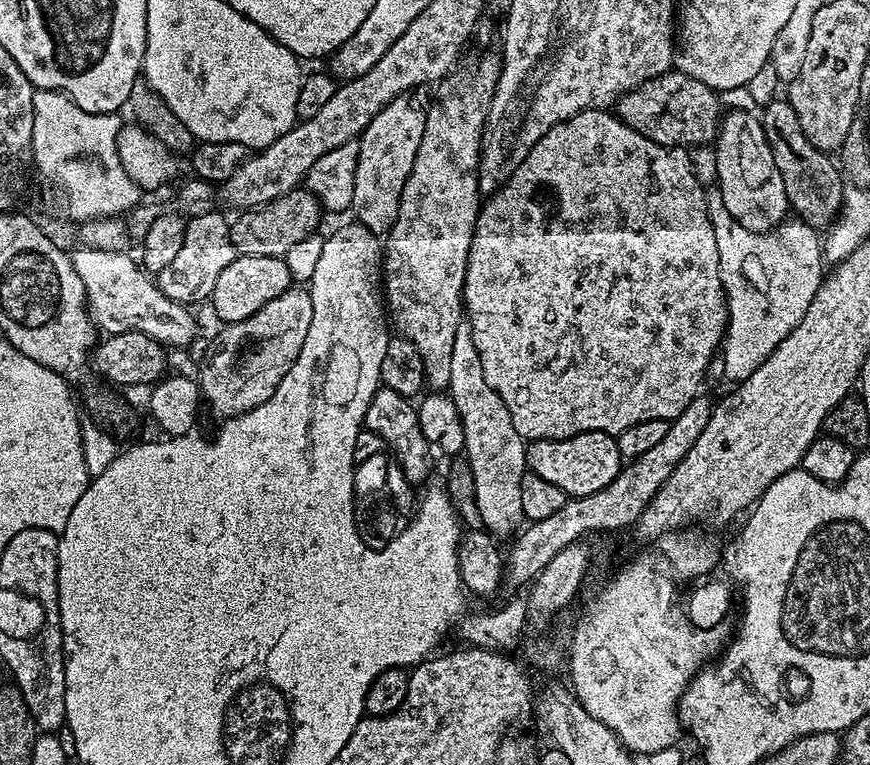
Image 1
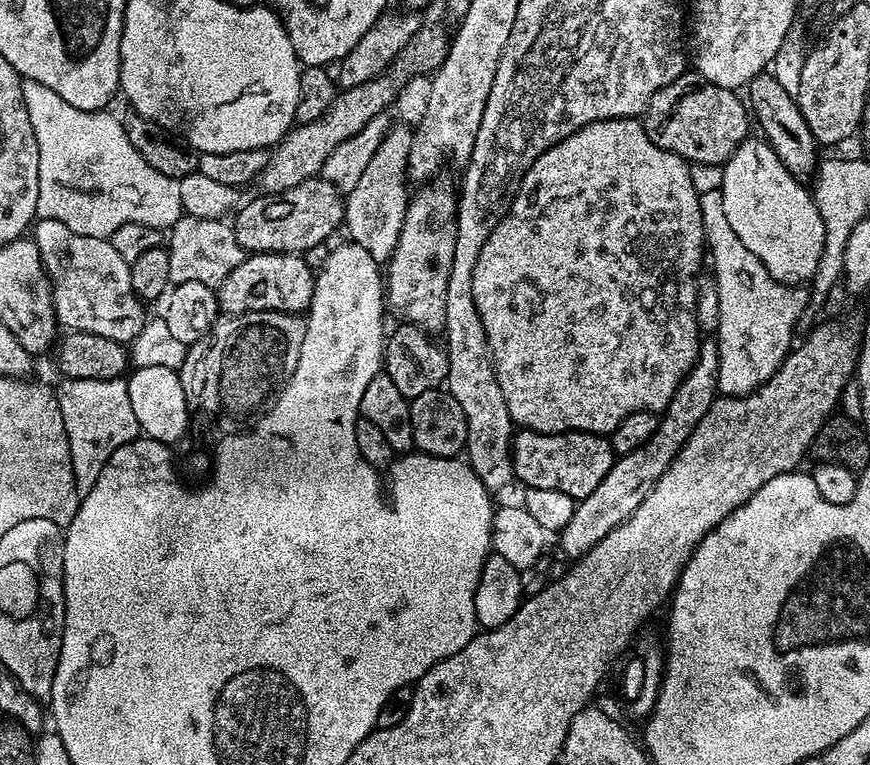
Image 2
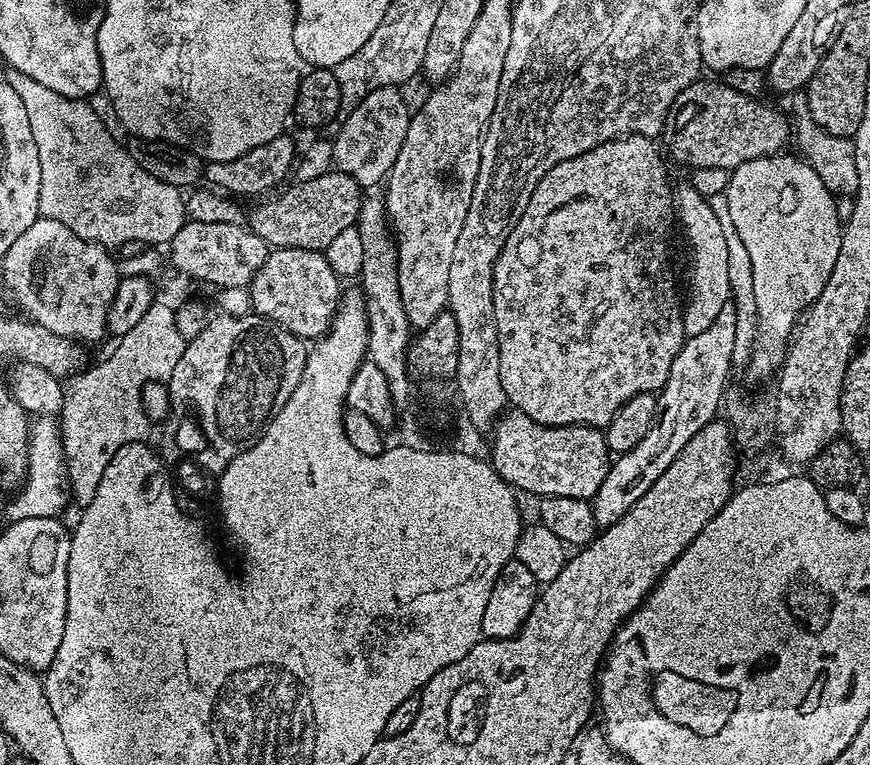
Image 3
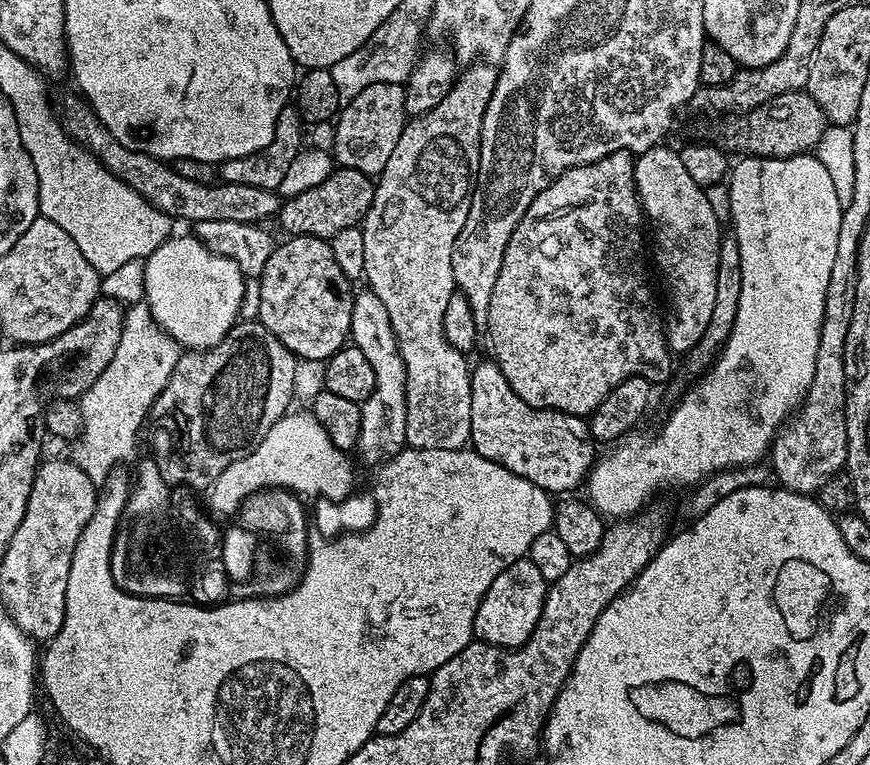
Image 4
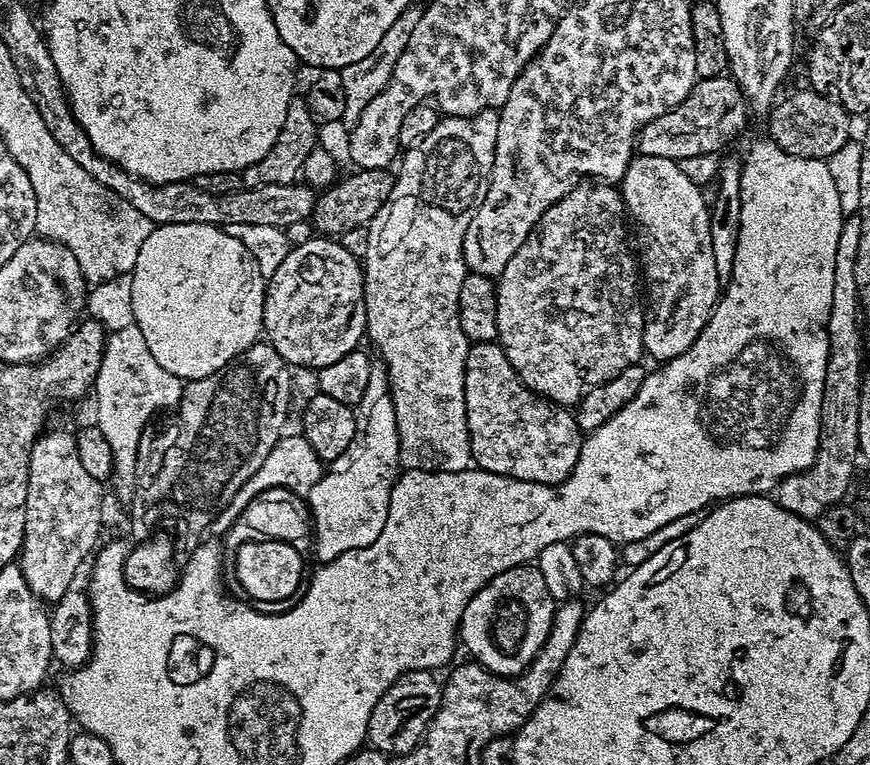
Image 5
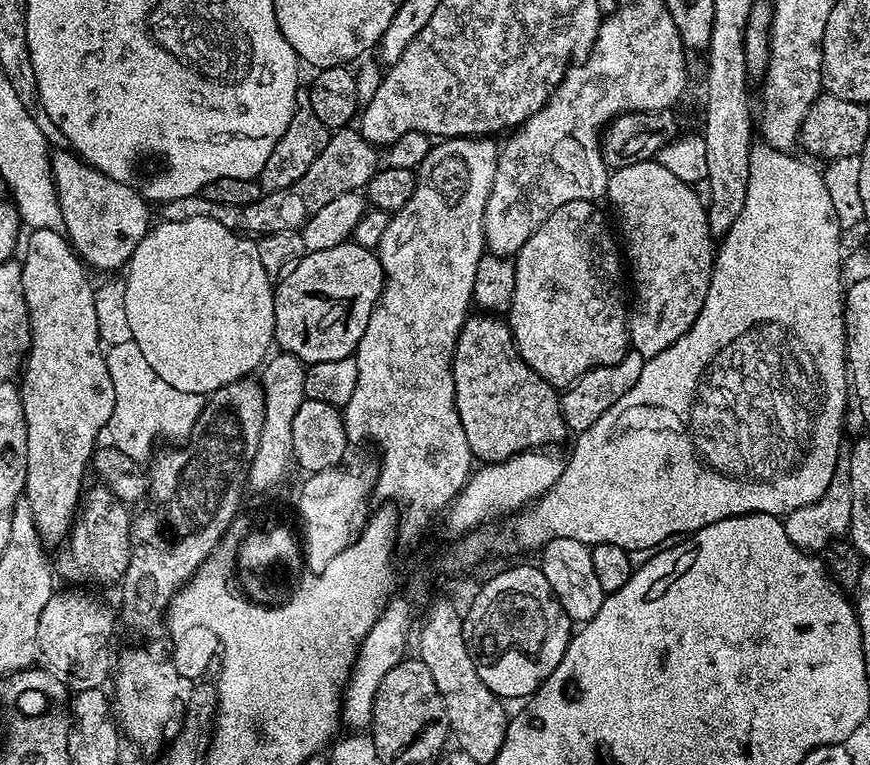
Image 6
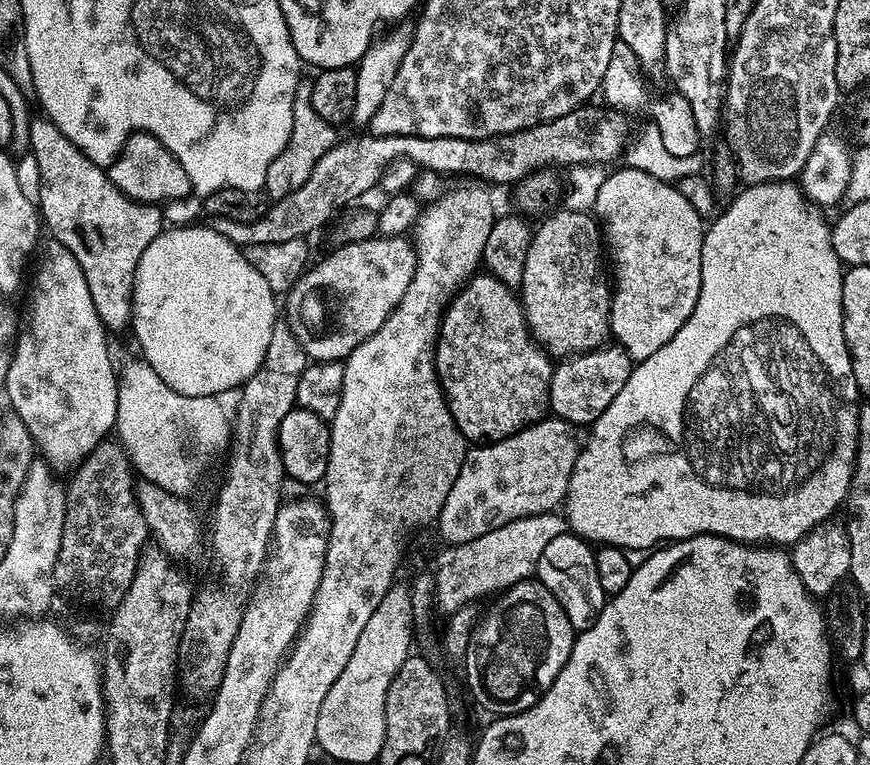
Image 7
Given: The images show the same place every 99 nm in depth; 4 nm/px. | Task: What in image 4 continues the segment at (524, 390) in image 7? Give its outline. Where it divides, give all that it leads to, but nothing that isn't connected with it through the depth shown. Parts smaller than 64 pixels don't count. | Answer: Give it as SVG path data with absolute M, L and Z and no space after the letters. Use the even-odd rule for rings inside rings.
M495 362L480 364L477 368L475 365L471 374L470 444L475 452L518 474L518 478L526 478L526 482L532 482L544 492L575 493L572 491L585 483L598 456L589 421L583 416L539 409L522 402Z

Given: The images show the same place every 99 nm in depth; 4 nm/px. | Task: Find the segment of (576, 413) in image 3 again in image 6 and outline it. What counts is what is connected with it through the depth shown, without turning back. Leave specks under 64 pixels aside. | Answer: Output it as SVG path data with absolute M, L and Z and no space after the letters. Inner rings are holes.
M590 200L566 202L566 206L558 206L558 210L554 210L550 214L550 218L546 218L546 222L542 222L542 226L538 226L538 230L534 230L534 234L520 247L519 252L514 257L516 265L514 298L510 302L506 313L508 327L512 330L512 340L516 344L518 354L526 362L526 366L530 366L530 370L534 370L534 374L538 374L557 390L567 388L569 384L573 384L579 376L586 374L591 368L601 368L602 366L617 364L630 350L628 338L630 308L629 305L624 305L624 280L626 284L626 272L622 267L622 252L618 247L618 240L614 232L614 237L612 237L612 232L608 229L607 218L600 213L600 207L599 203Z

